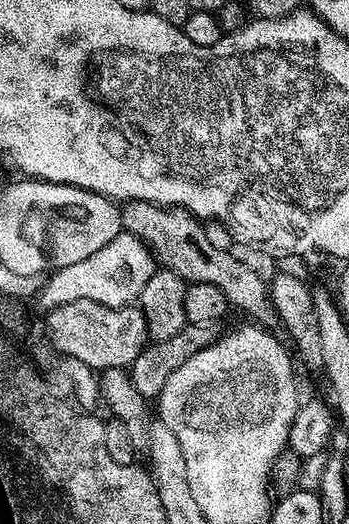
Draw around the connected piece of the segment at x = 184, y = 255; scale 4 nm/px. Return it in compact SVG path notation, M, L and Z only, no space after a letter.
M125 202L120 212L121 227L142 239L154 251L161 267L173 270L188 284L201 282L222 288L229 307L249 314L251 321L261 328L276 326L276 306L272 303L269 283L252 266L247 266L234 253L215 250L206 240L205 223L190 211L178 206L155 206L152 202Z

